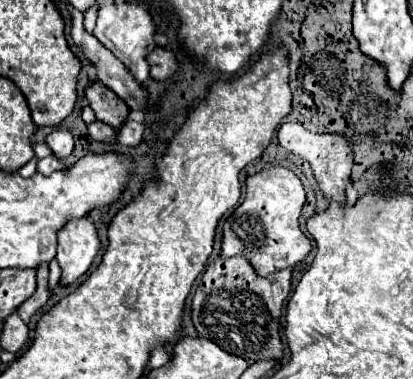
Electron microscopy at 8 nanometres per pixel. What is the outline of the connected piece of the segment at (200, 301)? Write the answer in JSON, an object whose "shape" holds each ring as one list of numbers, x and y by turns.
{"shape":[[215,257,205,273,201,275,201,281,195,289,193,295,193,325,197,329,197,335,215,341,223,351,243,357,247,361,255,359,279,359,281,357,281,309,283,301,289,295,289,285,291,285,291,271,285,269,281,273,275,273,273,277,257,277,249,265,245,265,245,257,231,257,231,259,221,259]]}

